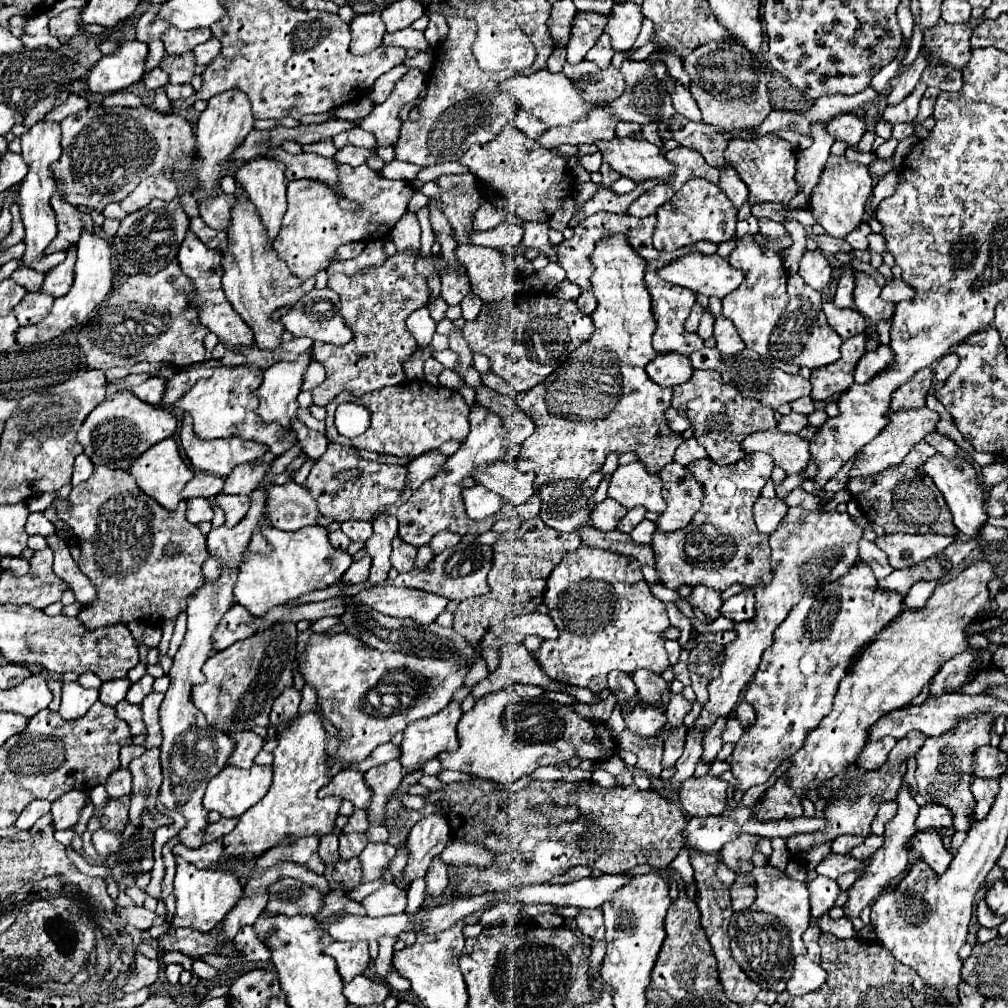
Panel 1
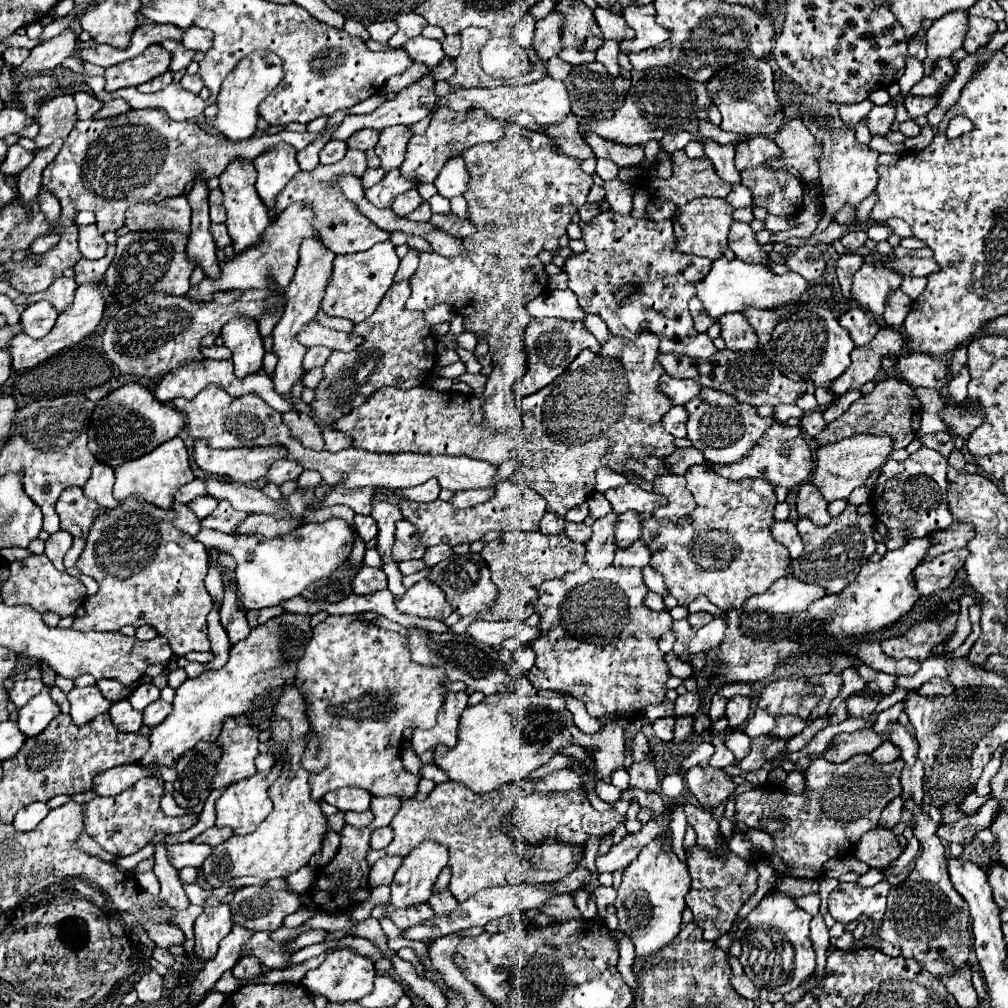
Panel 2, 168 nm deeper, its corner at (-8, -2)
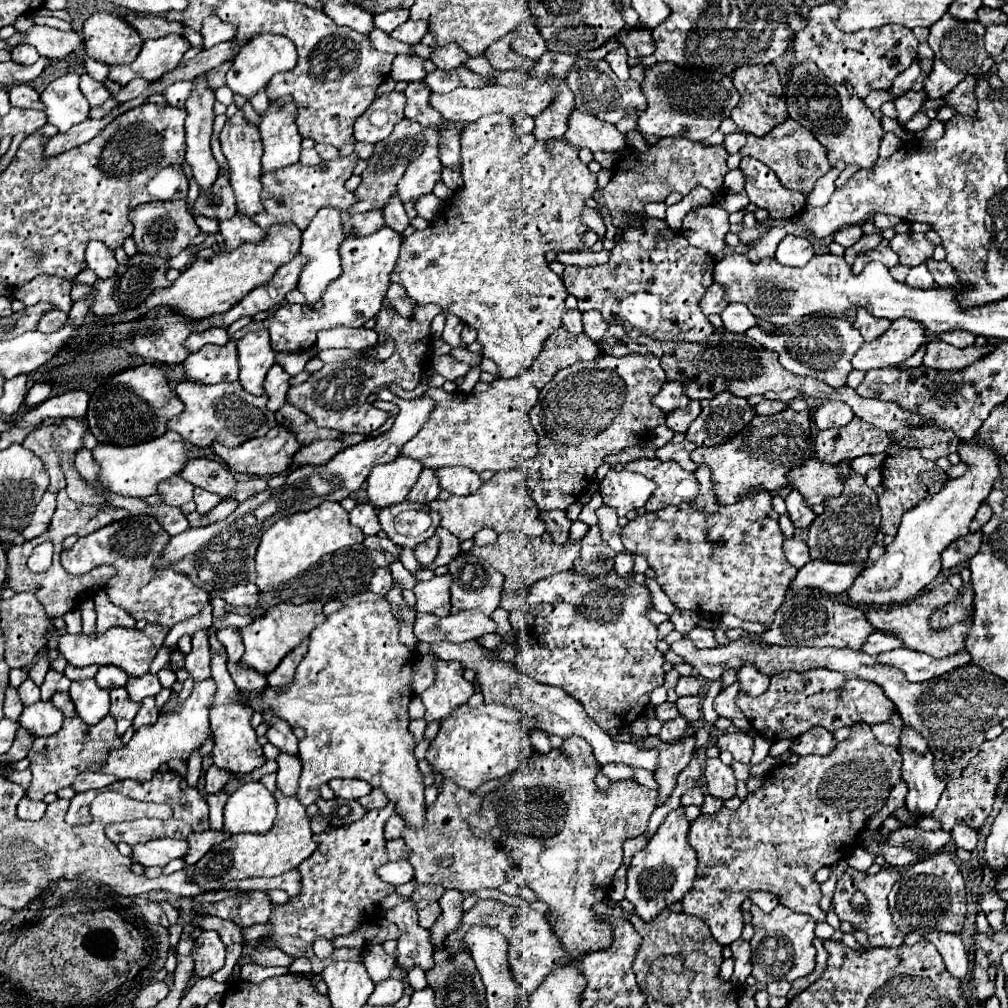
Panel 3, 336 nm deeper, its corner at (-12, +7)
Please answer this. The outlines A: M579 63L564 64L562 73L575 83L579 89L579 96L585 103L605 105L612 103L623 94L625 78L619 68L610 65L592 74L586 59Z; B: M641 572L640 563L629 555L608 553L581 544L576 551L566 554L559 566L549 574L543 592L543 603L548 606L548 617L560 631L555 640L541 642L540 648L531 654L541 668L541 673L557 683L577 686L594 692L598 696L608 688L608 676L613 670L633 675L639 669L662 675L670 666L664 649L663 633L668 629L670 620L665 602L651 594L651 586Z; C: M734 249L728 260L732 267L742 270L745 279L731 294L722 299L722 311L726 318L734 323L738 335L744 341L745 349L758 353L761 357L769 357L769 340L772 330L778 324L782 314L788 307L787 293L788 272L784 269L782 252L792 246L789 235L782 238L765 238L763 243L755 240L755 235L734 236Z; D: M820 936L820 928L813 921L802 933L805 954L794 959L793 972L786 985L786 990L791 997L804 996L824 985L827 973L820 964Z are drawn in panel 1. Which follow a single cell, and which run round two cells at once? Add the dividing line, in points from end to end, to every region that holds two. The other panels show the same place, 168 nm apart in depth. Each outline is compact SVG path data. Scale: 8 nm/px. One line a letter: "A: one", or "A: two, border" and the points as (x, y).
A: one
B: one
C: one
D: one

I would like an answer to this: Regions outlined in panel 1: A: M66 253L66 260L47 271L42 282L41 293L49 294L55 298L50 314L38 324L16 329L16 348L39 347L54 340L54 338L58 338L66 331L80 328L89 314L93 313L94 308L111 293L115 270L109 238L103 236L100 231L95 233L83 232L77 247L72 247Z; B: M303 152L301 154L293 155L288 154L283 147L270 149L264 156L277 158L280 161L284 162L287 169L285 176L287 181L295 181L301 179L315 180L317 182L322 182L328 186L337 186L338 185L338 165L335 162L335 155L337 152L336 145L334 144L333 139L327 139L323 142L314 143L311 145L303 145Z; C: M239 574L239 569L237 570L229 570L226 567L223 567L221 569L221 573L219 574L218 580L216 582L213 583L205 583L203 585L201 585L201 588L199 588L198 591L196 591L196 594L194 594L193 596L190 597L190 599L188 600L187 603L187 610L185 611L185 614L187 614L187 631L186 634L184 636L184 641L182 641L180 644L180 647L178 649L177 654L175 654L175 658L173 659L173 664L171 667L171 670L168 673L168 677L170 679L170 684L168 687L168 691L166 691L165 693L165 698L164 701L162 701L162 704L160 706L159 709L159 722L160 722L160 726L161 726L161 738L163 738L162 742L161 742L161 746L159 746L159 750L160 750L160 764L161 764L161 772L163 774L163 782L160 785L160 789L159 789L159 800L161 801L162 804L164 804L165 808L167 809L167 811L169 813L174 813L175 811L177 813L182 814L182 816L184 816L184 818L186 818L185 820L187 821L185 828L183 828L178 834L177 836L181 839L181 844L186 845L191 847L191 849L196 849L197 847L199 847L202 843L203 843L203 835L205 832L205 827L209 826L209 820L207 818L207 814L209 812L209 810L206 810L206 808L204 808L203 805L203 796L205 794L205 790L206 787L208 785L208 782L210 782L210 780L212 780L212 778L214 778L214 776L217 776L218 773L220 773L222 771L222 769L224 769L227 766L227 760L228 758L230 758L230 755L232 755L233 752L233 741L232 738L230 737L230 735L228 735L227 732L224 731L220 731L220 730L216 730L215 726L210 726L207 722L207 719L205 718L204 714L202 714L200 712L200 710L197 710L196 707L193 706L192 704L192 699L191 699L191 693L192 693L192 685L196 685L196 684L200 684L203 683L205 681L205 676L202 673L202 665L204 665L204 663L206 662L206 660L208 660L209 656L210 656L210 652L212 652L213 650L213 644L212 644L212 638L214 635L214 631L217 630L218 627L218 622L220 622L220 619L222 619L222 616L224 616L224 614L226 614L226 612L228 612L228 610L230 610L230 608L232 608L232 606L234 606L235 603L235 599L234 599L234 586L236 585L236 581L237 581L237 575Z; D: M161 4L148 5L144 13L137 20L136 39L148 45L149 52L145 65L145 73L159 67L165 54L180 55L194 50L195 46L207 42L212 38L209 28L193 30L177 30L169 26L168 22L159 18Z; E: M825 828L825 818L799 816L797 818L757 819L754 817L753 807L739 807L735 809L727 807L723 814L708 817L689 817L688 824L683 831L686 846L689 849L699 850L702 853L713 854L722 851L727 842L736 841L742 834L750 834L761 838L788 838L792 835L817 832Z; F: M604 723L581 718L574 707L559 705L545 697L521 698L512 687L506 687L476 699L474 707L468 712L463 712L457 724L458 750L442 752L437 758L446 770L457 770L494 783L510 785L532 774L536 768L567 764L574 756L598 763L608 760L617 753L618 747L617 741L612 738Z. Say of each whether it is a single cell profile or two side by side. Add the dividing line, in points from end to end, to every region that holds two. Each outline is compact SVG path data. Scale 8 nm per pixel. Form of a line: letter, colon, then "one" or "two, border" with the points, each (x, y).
A: two, border (76, 248), (71, 286), (64, 295), (55, 299)
B: two, border (303, 151), (318, 153), (333, 158)
C: one
D: two, border (169, 26), (160, 36), (164, 49), (167, 52)
E: one
F: one

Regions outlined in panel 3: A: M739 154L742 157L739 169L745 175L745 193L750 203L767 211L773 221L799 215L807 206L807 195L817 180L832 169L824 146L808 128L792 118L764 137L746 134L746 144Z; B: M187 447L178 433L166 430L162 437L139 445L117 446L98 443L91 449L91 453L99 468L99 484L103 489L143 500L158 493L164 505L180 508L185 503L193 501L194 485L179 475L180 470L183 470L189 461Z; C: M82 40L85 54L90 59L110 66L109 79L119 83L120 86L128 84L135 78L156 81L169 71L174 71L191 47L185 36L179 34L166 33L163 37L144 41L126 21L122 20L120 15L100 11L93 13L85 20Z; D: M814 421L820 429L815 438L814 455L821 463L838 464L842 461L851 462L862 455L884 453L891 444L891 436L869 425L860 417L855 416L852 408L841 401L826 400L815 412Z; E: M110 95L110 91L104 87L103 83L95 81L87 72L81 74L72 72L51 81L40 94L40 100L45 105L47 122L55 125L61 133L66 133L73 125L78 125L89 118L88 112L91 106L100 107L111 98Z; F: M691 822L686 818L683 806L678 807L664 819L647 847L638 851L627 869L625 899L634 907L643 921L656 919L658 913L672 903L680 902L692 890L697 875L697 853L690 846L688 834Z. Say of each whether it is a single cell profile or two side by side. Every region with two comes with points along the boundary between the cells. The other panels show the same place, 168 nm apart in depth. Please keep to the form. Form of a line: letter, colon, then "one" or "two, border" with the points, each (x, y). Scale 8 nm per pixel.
A: two, border (742, 157), (745, 155), (757, 158), (785, 187), (798, 190), (806, 196)
B: two, border (178, 474), (165, 478), (158, 485), (157, 492)
C: two, border (144, 41), (139, 52), (131, 62), (110, 66)
D: two, border (855, 416), (843, 426), (820, 430)
E: two, border (81, 74), (78, 83), (79, 89), (91, 105)
F: one

